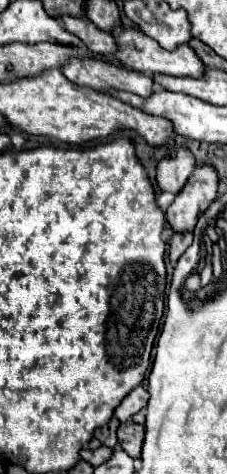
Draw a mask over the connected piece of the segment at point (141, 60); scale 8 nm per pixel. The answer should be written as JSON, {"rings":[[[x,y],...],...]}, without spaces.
{"rings":[[[116,28],[114,30],[114,38],[118,42],[118,52],[116,52],[116,58],[120,62],[124,62],[124,66],[132,68],[132,70],[138,70],[138,72],[144,72],[144,74],[170,74],[170,76],[192,76],[192,78],[200,78],[204,76],[204,70],[206,66],[200,62],[200,58],[196,56],[196,52],[184,44],[184,46],[178,46],[174,52],[168,52],[164,50],[162,46],[158,46],[156,40],[148,38],[146,34],[134,30],[134,28]]]}

